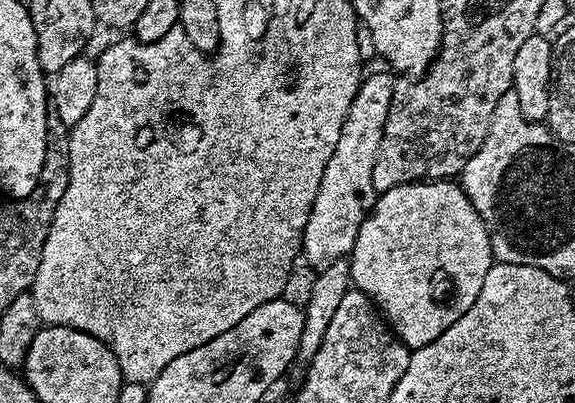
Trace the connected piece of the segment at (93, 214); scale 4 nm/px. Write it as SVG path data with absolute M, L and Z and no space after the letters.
M179 25L170 29L170 33L166 33L166 37L162 37L162 41L140 43L135 37L120 39L117 43L110 44L101 55L98 55L96 59L98 93L94 93L94 102L91 103L86 117L82 117L82 121L78 121L78 125L70 128L68 136L70 141L70 149L68 150L70 153L70 165L68 166L70 181L66 185L66 193L62 193L62 201L58 201L58 209L54 213L54 221L50 225L46 245L42 245L42 261L38 265L38 273L34 277L30 293L34 297L34 305L38 305L41 324L53 327L73 327L79 331L90 333L96 339L101 339L114 353L120 366L120 372L129 383L151 384L152 380L158 377L158 373L162 373L162 369L166 369L166 365L170 365L170 361L174 361L174 357L178 357L180 353L190 353L190 349L194 349L196 345L206 345L206 341L214 341L214 337L226 333L228 327L238 325L238 321L242 321L242 317L246 317L246 313L252 313L254 309L258 309L258 305L266 305L266 301L274 301L285 294L284 286L287 285L288 278L292 275L292 266L296 263L296 255L298 259L302 251L304 230L310 221L310 209L314 209L314 201L318 197L318 185L322 185L326 165L332 160L332 149L320 149L314 141L312 141L312 147L248 147L248 139L240 139L240 115L224 115L224 123L216 123L216 107L208 107L208 99L216 99L216 91L208 91L208 67L216 67L216 63L211 57L206 58L205 52L190 47L190 37L186 37L186 33Z

